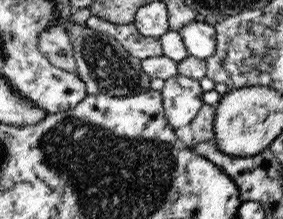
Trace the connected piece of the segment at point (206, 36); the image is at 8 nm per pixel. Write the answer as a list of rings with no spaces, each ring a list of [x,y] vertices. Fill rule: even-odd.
[[[191,21],[178,32],[189,56],[206,60],[216,54],[216,29],[206,22]]]

